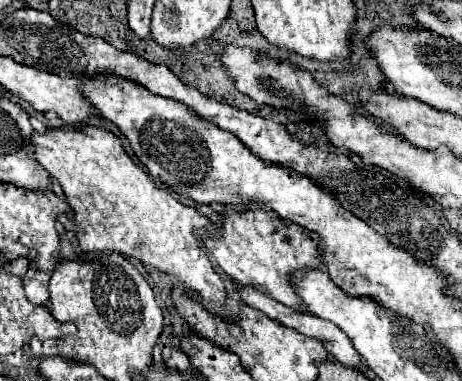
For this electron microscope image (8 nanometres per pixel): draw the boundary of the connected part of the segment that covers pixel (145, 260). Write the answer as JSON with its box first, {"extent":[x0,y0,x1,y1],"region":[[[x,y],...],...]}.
{"extent":[30,126,224,304],"region":[[[84,126],[78,130],[48,128],[46,132],[32,132],[30,144],[34,146],[34,158],[40,162],[40,166],[60,182],[64,196],[70,208],[74,210],[74,234],[84,252],[118,252],[126,258],[136,258],[146,268],[156,268],[168,276],[174,276],[184,288],[200,292],[202,298],[214,304],[224,304],[224,284],[214,272],[212,262],[208,260],[208,252],[202,250],[202,244],[196,236],[200,232],[210,230],[212,222],[196,208],[184,206],[166,190],[156,188],[150,176],[126,154],[118,136],[98,126]]]}

